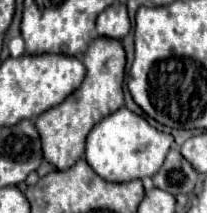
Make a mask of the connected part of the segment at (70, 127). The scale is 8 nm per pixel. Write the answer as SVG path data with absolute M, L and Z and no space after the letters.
M95 37L83 55L87 75L79 89L75 89L63 103L43 111L35 119L35 127L43 141L43 157L59 171L69 169L85 153L85 137L109 113L123 105L123 79L125 79L125 49L121 41L109 37Z

